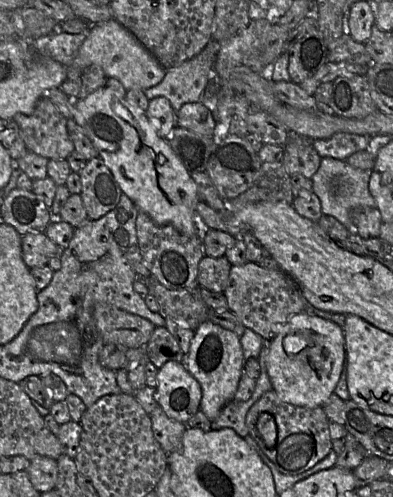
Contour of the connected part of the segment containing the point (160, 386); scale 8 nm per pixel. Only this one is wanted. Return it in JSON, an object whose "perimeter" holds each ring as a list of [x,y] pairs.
{"perimeter":[[[169,360],[158,369],[154,398],[168,417],[186,423],[200,410],[202,390],[183,362]]]}

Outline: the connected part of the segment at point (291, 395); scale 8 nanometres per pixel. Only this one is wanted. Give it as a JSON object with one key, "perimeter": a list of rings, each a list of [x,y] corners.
{"perimeter":[[[306,312],[291,316],[269,341],[266,357],[272,389],[287,403],[315,408],[323,407],[340,378],[345,360],[343,330],[331,320]]]}

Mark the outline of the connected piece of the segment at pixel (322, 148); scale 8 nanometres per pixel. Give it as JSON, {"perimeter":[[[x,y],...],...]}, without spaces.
{"perimeter":[[[339,132],[328,139],[310,139],[321,158],[346,161],[355,152],[367,150],[371,136]]]}

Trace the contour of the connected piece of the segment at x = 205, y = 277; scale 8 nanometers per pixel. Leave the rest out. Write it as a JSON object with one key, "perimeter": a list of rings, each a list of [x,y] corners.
{"perimeter":[[[205,255],[198,264],[198,285],[213,292],[224,293],[231,266],[225,256]]]}

